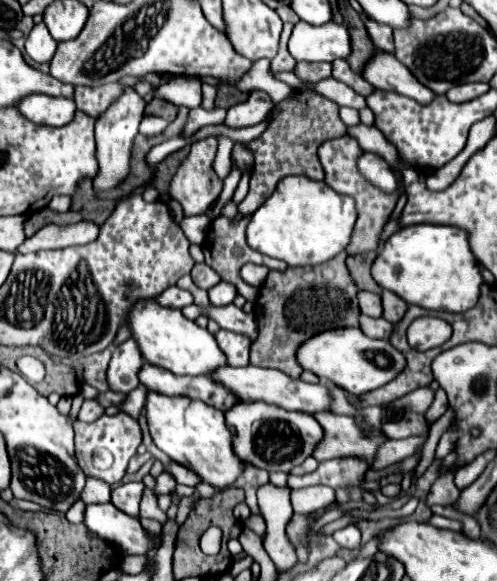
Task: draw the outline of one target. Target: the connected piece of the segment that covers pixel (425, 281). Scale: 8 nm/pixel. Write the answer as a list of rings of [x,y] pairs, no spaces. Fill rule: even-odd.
[[[408,225],[396,231],[382,245],[372,263],[374,281],[408,305],[420,305],[432,311],[462,313],[476,305],[480,297],[480,265],[468,249],[466,231],[450,225]]]

